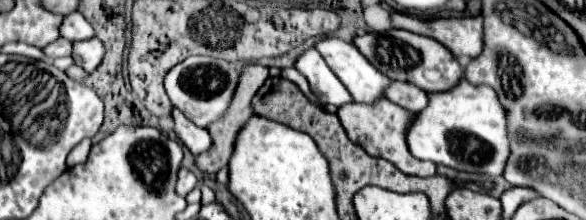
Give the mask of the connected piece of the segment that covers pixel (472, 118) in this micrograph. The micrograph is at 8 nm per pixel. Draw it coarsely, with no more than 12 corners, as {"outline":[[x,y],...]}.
{"outline":[[465,78],[429,92],[409,152],[463,172],[501,176],[505,108]]}

